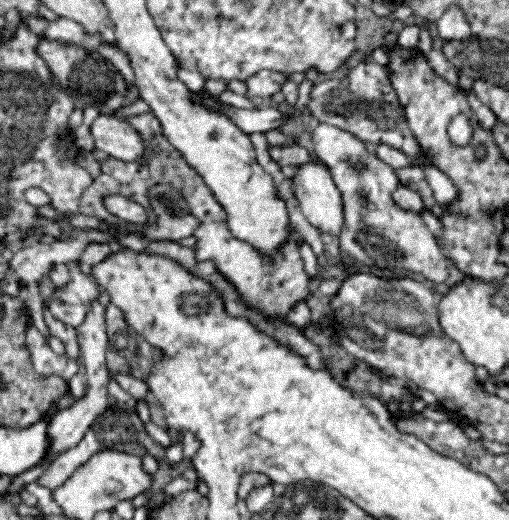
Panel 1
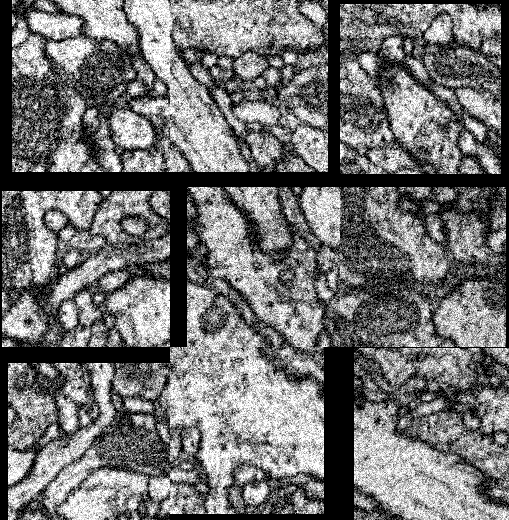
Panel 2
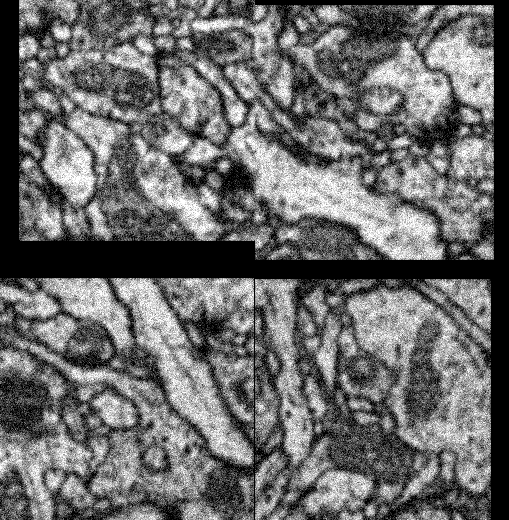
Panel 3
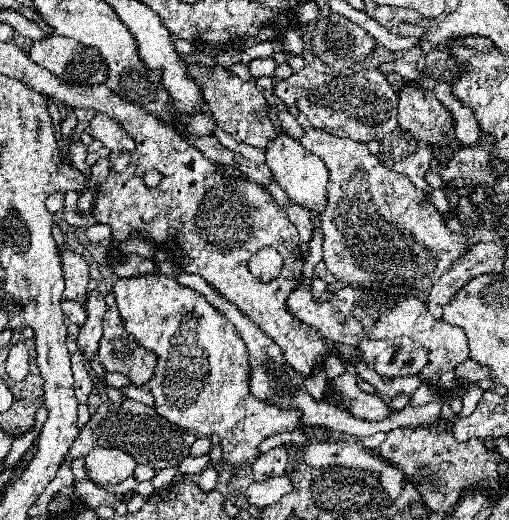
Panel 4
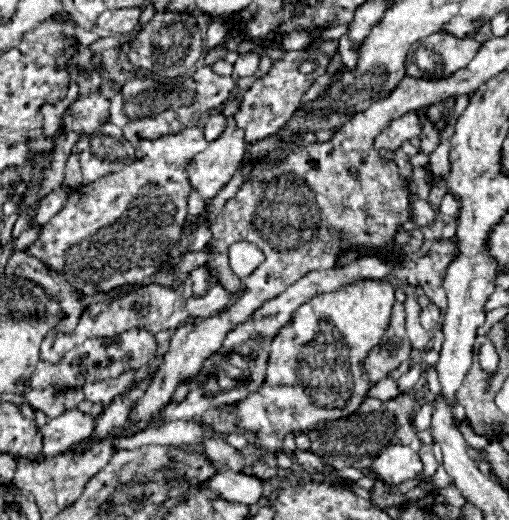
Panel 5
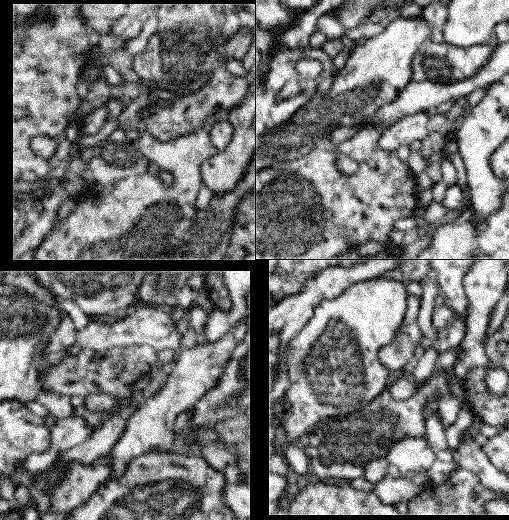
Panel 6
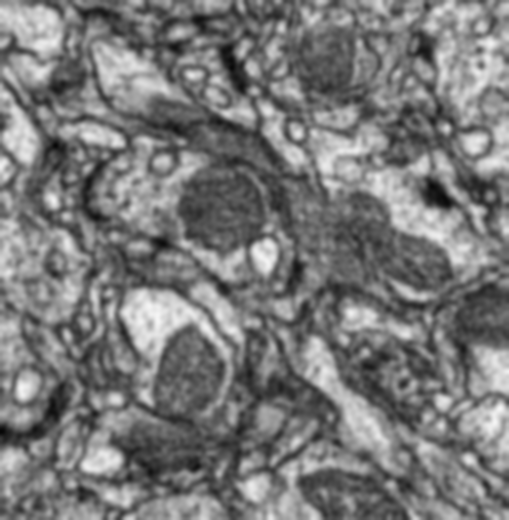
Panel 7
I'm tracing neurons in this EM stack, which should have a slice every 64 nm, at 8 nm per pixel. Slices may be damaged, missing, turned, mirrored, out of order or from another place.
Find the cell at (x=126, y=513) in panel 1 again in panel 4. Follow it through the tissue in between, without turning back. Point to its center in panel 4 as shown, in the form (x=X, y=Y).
(x=89, y=495)

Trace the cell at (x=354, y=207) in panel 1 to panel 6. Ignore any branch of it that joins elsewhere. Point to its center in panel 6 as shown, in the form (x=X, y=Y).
(x=113, y=245)

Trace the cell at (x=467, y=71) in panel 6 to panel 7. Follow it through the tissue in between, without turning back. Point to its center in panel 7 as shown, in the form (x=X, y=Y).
(x=60, y=78)

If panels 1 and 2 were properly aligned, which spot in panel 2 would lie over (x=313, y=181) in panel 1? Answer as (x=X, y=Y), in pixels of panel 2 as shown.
(x=328, y=204)

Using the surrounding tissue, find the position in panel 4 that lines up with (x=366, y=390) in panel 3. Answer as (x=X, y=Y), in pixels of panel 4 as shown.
(x=130, y=372)

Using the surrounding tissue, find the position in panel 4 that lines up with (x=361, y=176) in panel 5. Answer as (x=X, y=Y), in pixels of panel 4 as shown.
(x=144, y=179)

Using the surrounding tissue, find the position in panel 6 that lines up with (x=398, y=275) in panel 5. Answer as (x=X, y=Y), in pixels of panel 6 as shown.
(x=412, y=269)

